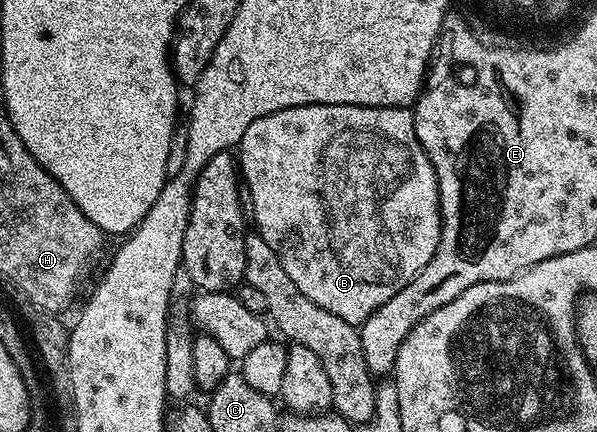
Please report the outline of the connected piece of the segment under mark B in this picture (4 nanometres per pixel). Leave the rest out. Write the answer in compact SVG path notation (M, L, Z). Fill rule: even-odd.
M314 103L281 109L277 113L269 113L249 129L245 129L245 137L241 137L237 148L237 166L241 172L242 182L245 184L245 195L249 200L249 215L255 218L254 230L277 253L277 261L281 261L281 269L289 273L289 281L309 297L309 301L317 301L321 309L329 309L329 313L337 313L341 321L349 321L362 325L366 319L389 297L401 293L425 265L433 257L441 237L441 213L439 212L439 186L433 165L421 145L417 141L414 114L406 107L358 107L357 105L329 105L328 103Z

